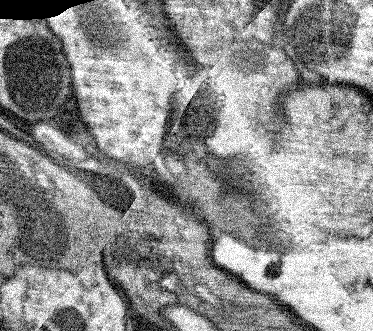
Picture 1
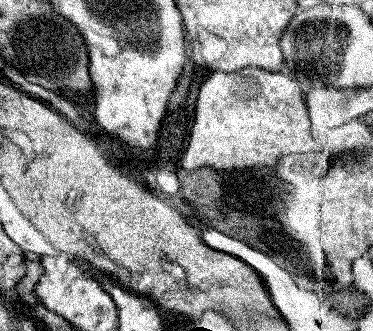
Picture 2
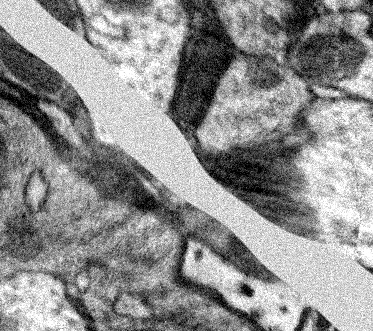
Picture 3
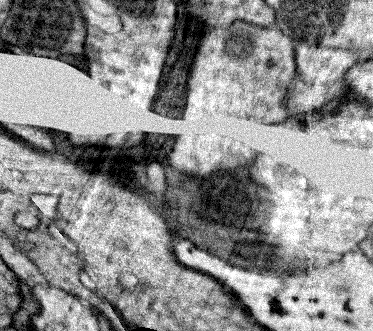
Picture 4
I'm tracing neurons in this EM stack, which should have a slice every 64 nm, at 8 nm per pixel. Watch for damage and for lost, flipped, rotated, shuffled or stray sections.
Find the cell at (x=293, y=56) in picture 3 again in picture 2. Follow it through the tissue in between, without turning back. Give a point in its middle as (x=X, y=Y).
(x=336, y=45)

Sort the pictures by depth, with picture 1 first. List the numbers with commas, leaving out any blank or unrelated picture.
1, 3, 4, 2

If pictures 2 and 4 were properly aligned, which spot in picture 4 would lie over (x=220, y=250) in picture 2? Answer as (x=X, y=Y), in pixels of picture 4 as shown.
(x=196, y=265)

